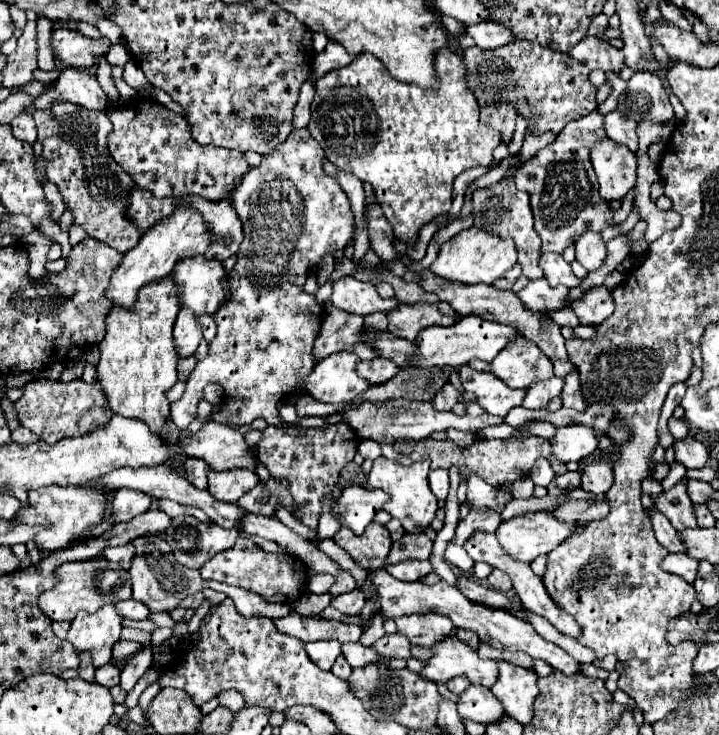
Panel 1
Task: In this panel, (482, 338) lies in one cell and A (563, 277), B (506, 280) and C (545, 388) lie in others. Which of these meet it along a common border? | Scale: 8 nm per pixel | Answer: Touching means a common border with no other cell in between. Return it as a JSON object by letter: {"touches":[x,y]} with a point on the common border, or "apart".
{"A":"apart","B":"apart","C":"apart"}

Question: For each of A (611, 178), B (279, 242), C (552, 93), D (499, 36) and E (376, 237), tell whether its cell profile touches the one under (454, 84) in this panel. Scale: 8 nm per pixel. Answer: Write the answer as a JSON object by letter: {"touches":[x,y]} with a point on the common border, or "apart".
{"A":"apart","B":{"touches":[316,141]},"C":{"touches":[467,81]},"D":"apart","E":{"touches":[385,218]}}

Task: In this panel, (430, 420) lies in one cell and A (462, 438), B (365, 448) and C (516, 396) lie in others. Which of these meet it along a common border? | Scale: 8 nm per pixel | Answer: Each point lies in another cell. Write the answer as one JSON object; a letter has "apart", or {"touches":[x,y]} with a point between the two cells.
{"A":{"touches":[461,430]},"B":{"touches":[370,439]},"C":{"touches":[494,414]}}

